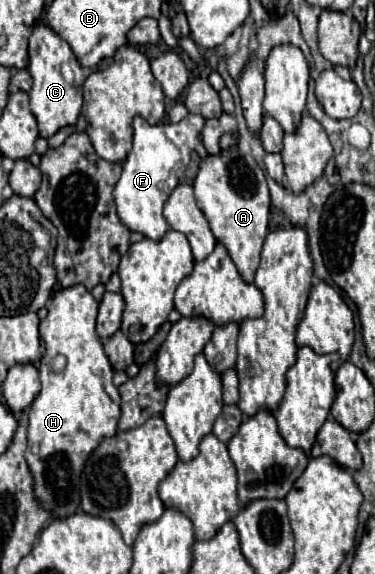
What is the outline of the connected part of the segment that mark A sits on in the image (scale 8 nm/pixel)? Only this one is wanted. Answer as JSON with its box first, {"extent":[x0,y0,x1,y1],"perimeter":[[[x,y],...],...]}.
{"extent":[194,146,270,284],"perimeter":[[[230,146],[222,150],[220,156],[206,156],[200,162],[200,170],[194,180],[194,196],[210,222],[216,242],[228,250],[242,280],[252,284],[260,264],[260,250],[268,234],[270,214],[270,194],[262,168],[252,156],[242,154],[238,146]]]}

